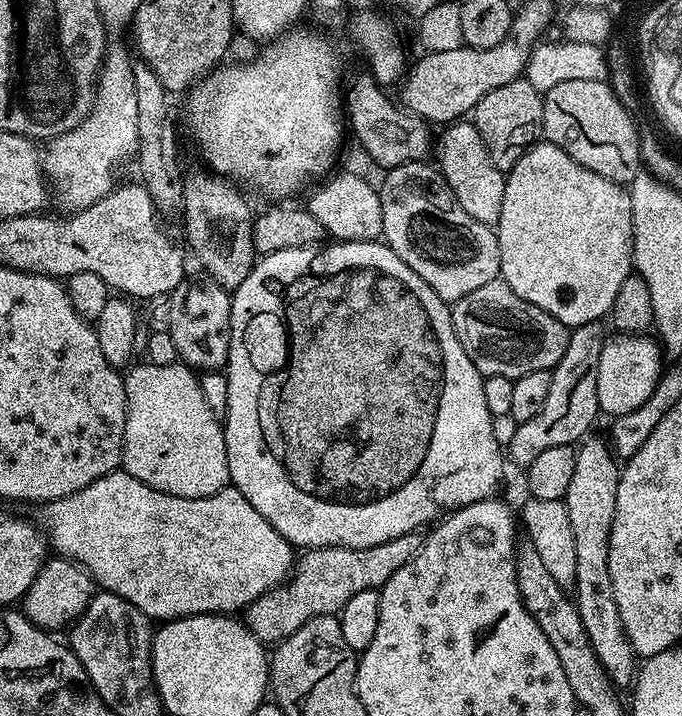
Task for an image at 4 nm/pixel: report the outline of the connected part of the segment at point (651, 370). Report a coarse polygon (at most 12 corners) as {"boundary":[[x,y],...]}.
{"boundary":[[612,334],[598,357],[598,406],[630,414],[654,394],[661,345]]}

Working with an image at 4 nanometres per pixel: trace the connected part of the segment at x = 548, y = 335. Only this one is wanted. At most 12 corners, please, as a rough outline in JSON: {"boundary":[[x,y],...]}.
{"boundary":[[503,278],[450,311],[483,377],[555,368],[570,329]]}

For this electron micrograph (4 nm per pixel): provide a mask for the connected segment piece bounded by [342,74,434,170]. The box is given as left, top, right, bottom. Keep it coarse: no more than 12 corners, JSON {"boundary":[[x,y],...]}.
{"boundary":[[368,74],[342,104],[381,169],[427,161],[433,129]]}

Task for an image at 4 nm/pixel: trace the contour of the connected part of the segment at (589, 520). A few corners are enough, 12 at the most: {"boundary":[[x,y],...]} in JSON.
{"boundary":[[579,441],[562,501],[574,529],[574,601],[616,686],[638,657],[610,582],[621,465]]}

